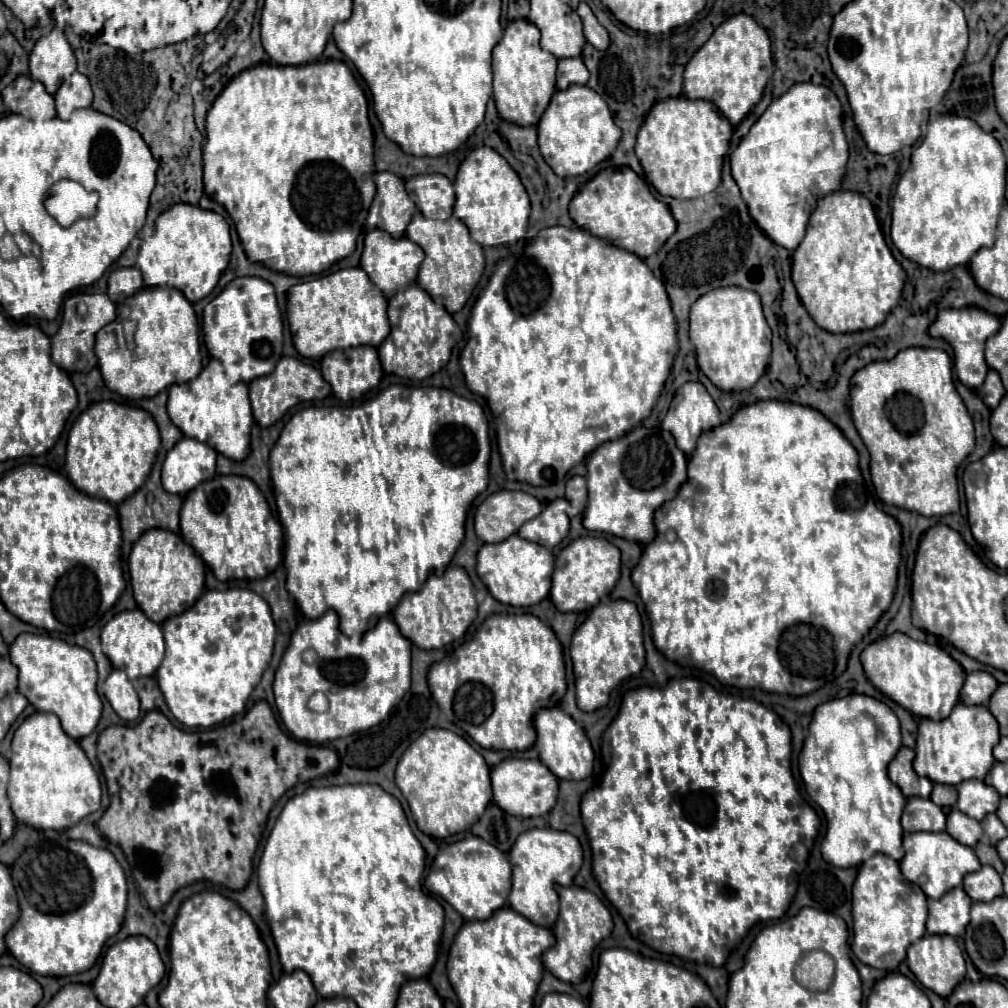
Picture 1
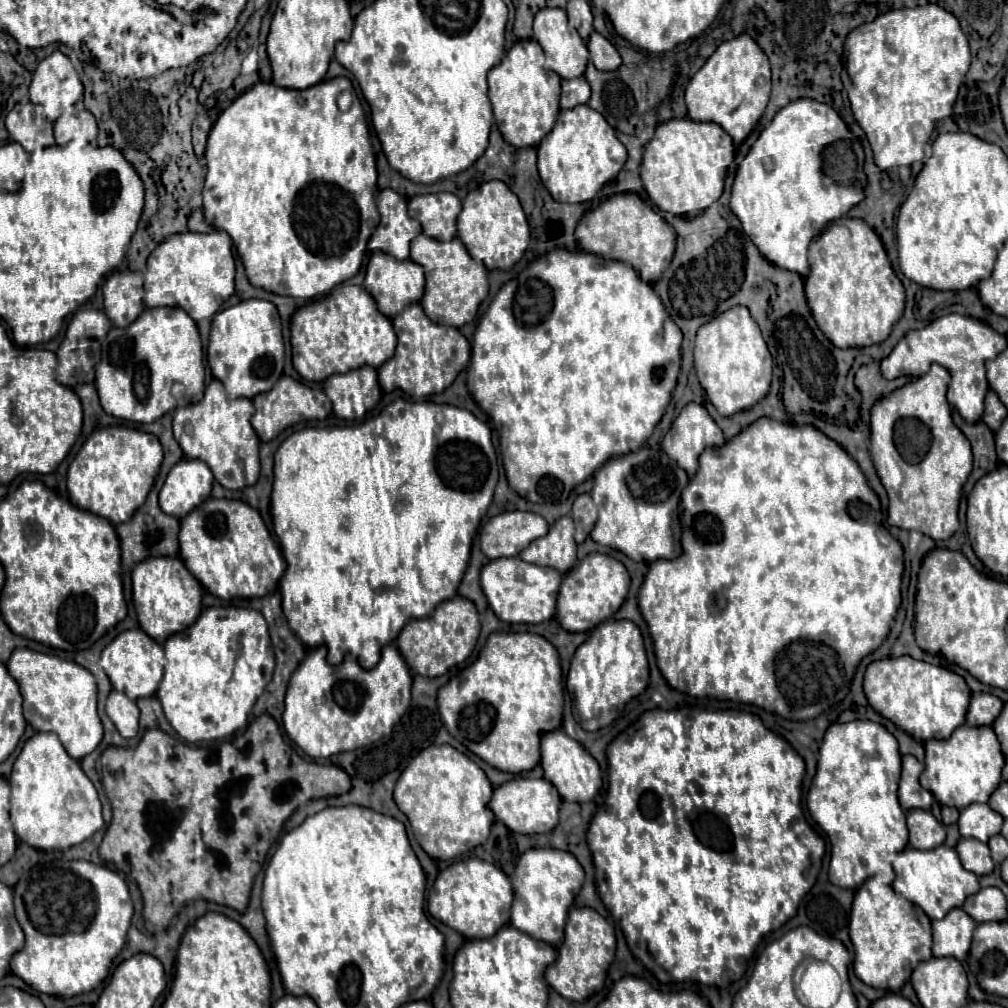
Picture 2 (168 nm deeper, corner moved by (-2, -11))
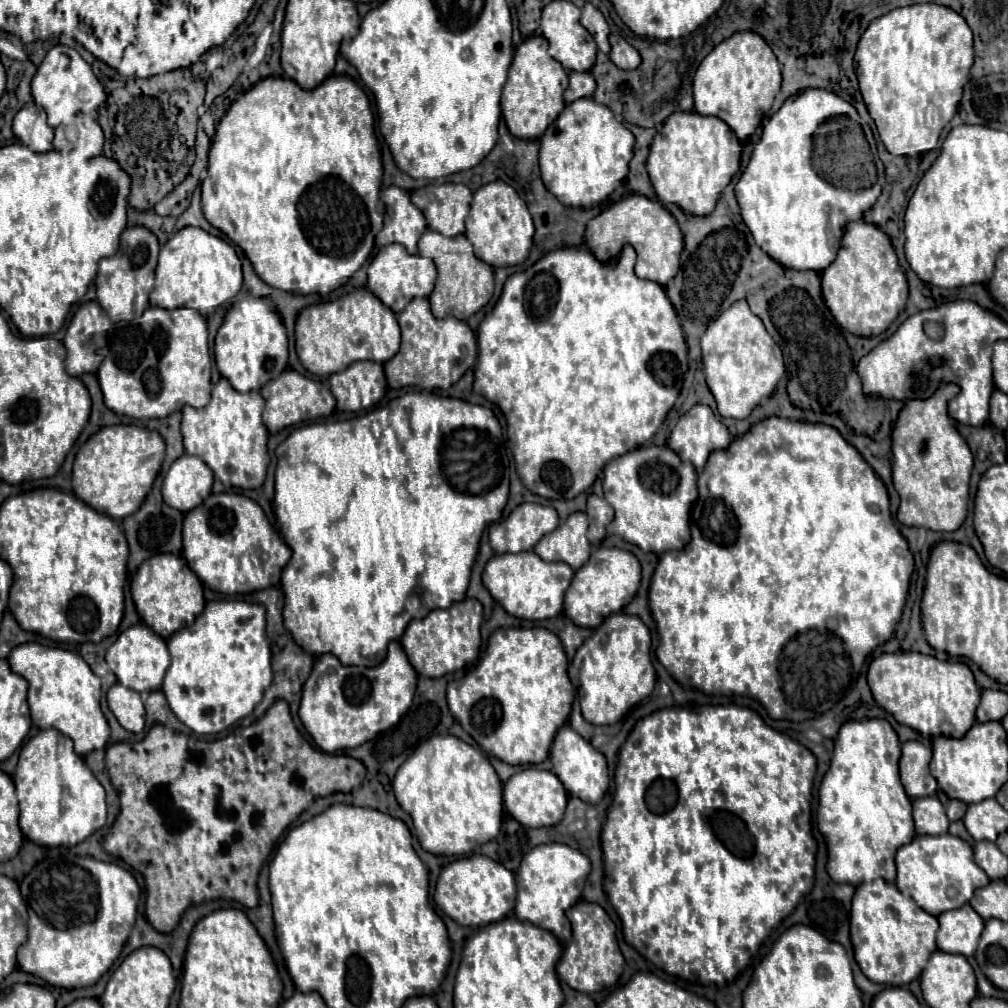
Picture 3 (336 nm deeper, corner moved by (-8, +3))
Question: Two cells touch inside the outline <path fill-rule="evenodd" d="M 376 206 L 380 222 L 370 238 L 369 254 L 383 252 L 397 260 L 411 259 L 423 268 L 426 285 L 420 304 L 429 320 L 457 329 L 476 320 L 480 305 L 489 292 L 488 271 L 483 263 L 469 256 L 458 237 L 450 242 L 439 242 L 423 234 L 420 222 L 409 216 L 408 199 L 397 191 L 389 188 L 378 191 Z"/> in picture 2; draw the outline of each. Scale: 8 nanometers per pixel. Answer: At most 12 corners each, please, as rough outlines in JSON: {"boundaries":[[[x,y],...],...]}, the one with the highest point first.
{"boundaries":[[[386,188],[376,193],[380,222],[369,254],[410,259],[422,226],[408,199]],[[423,233],[410,259],[424,271],[429,320],[459,329],[478,318],[488,271],[460,238]]]}

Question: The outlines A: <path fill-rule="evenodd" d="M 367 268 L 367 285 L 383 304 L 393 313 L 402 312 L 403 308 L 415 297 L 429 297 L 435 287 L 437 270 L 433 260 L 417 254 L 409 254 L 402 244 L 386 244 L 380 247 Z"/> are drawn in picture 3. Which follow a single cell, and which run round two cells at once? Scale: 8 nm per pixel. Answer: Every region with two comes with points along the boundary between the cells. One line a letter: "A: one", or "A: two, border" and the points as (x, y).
A: one

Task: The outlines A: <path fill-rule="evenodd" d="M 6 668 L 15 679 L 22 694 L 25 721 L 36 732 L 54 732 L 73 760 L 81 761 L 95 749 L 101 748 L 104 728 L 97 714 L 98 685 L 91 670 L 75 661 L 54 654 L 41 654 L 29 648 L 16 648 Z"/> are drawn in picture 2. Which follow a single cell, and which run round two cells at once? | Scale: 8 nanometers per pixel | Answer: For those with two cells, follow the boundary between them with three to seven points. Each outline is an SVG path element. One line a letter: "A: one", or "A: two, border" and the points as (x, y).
A: one

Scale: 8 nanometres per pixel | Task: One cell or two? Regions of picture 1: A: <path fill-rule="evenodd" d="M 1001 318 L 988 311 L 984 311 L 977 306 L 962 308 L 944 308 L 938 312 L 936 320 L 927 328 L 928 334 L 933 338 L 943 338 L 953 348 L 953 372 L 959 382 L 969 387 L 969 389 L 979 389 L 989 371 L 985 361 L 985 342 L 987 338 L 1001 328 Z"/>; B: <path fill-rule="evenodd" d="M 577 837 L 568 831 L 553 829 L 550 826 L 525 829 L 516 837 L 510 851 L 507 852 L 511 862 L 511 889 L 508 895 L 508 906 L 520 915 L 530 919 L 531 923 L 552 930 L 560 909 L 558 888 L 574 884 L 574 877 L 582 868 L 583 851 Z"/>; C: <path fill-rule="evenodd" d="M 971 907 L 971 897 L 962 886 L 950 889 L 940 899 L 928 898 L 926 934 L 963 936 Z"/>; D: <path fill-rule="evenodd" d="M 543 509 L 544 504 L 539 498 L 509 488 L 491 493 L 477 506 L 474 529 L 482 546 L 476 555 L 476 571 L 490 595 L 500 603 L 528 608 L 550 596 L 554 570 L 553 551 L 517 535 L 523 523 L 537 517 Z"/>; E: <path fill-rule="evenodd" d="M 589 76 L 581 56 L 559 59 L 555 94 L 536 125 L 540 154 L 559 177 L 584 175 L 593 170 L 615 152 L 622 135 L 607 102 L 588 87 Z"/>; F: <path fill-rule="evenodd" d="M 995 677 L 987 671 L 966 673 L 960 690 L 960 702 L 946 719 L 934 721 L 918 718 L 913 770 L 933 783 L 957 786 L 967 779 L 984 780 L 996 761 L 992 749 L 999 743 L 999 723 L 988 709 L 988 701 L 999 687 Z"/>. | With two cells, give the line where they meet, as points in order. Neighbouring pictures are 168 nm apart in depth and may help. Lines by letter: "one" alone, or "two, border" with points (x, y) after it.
A: one
B: one
C: one
D: two, border (516, 533), (510, 534), (498, 542), (485, 542), (482, 544)
E: two, border (586, 84), (572, 83), (565, 88), (556, 90)
F: two, border (960, 702), (962, 701), (967, 705), (986, 705)

